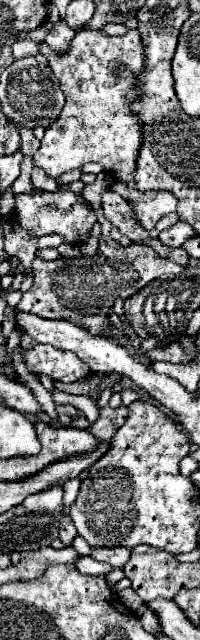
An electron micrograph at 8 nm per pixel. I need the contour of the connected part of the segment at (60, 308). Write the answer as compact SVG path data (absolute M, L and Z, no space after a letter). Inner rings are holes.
M100 237L100 249L96 257L76 257L76 259L56 259L44 261L34 259L34 285L22 295L18 303L20 311L34 313L46 319L68 319L92 335L108 335L110 319L108 309L114 303L114 297L130 297L138 293L144 285L160 275L178 275L182 271L174 261L160 257L152 247L142 243L132 243L122 247L112 237Z

